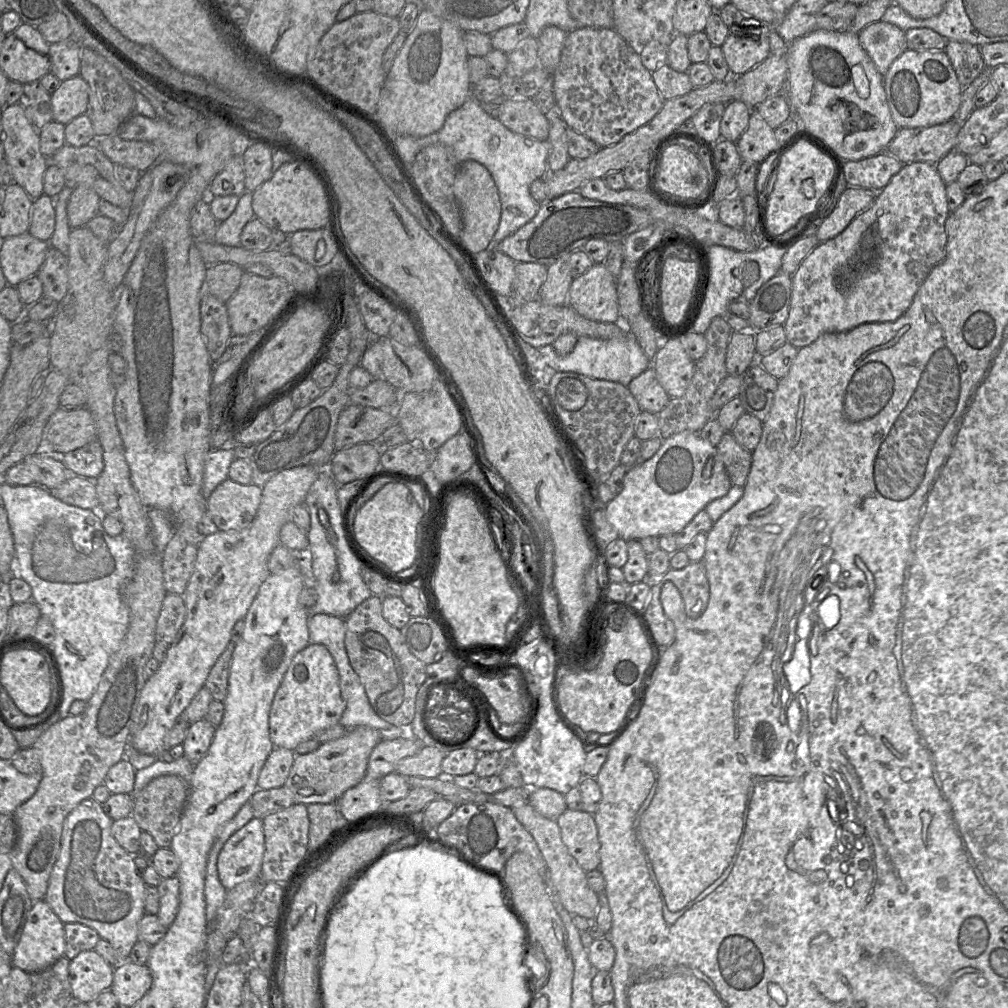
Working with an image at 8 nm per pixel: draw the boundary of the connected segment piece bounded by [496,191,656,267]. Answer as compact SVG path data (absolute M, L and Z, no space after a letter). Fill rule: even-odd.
M572 191L540 204L535 217L514 234L503 239L496 249L515 263L539 263L548 267L562 257L570 257L570 254L576 250L583 250L584 245L592 239L603 239L609 243L623 241L628 235L652 224L656 224L656 221L644 210L628 205L589 200L578 191Z

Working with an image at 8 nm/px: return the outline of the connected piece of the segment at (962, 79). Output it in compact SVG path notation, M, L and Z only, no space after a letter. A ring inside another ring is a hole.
M949 40L945 52L962 87L967 87L971 84L987 68L979 46L967 42Z

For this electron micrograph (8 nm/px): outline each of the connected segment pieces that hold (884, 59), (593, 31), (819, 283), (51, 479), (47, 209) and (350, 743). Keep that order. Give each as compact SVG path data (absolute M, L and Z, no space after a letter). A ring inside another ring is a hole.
M881 20L867 25L858 36L861 45L882 76L908 48L906 32L894 24Z
M580 27L568 33L558 66L551 75L551 87L556 100L556 109L567 127L583 134L600 148L606 148L617 144L624 136L637 130L648 123L661 110L665 100L662 98L650 72L641 62L639 49L630 46L614 28L590 28Z
M904 164L879 192L872 204L858 214L836 237L820 242L792 275L790 309L784 329L787 342L796 348L813 343L824 333L853 329L863 323L894 321L910 307L915 294L945 253L947 205L946 184L936 164Z
M36 453L26 456L23 460L29 465L35 484L46 489L52 489L62 484L67 479L76 476L74 472L67 469L63 462L54 460L48 456L41 456Z
M42 194L34 199L28 232L39 240L49 242L55 230L55 200Z
M369 726L348 729L344 736L322 743L313 752L296 754L284 786L292 792L295 803L337 803L347 790L366 777L371 752L382 740L383 734Z

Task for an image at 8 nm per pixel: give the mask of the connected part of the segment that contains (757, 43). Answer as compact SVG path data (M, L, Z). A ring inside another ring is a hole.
M729 34L721 48L733 77L747 73L771 55L769 37L755 40Z

